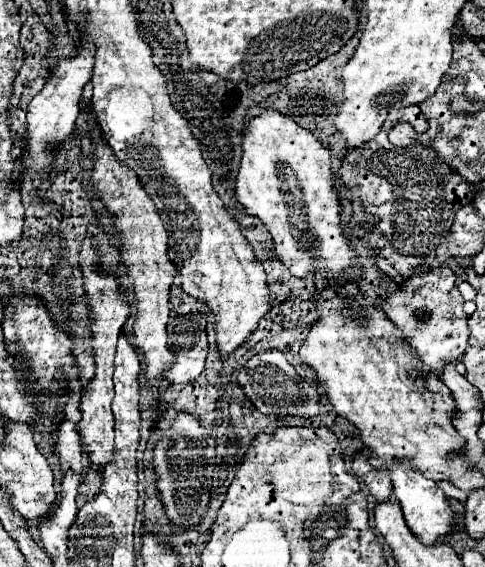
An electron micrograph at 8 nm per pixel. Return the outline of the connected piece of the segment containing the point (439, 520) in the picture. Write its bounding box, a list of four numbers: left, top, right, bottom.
[388,462,456,546]

